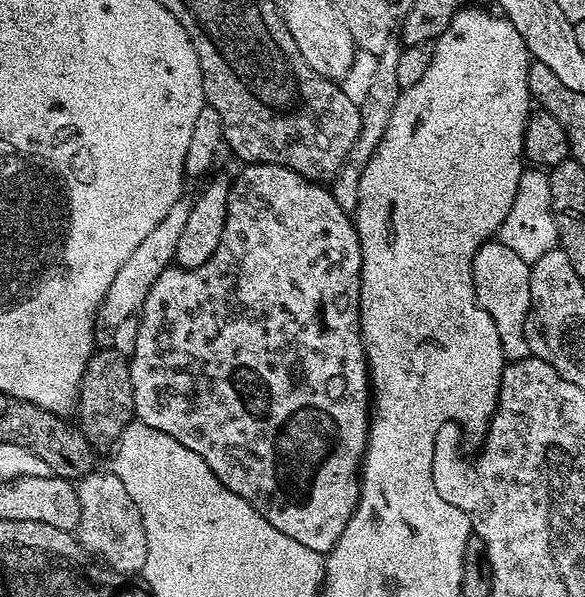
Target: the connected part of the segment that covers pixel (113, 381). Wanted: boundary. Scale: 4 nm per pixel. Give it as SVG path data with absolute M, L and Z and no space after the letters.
M97 350L82 373L78 426L97 453L111 452L119 443L124 430L134 422L134 385L128 364L129 360L114 350Z

